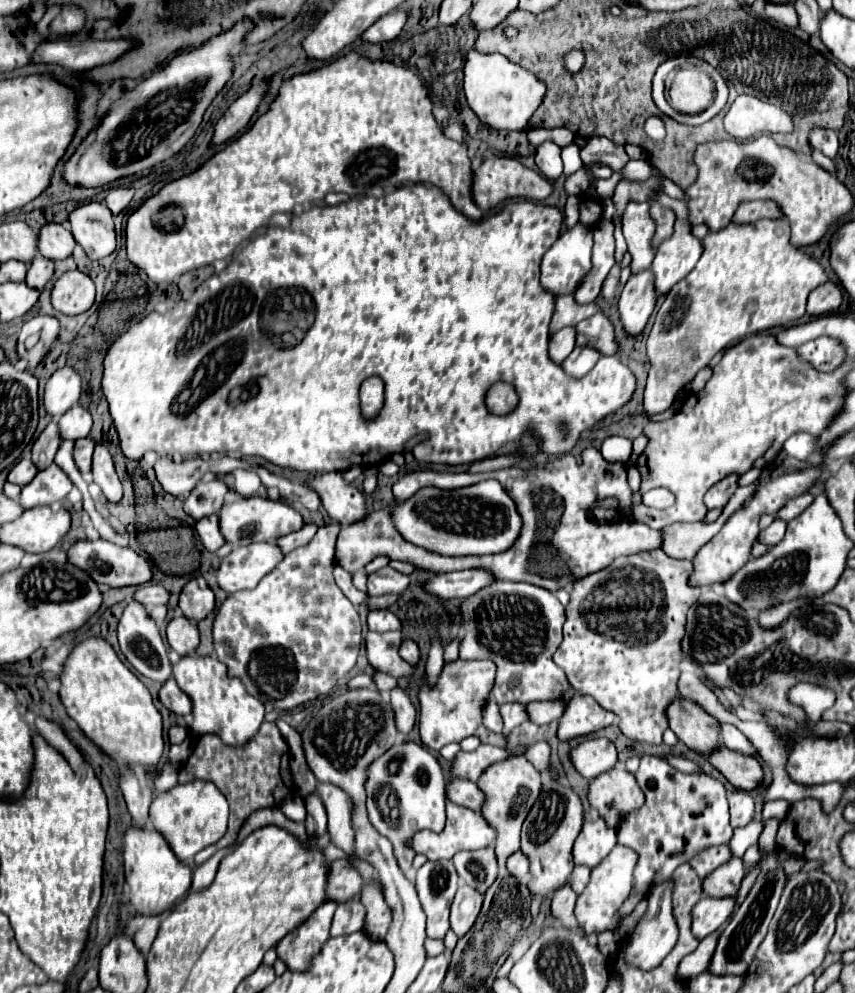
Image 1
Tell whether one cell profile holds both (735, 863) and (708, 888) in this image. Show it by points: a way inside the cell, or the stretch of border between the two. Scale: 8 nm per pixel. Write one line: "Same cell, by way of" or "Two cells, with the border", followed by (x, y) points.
Same cell, by way of (722, 877)

